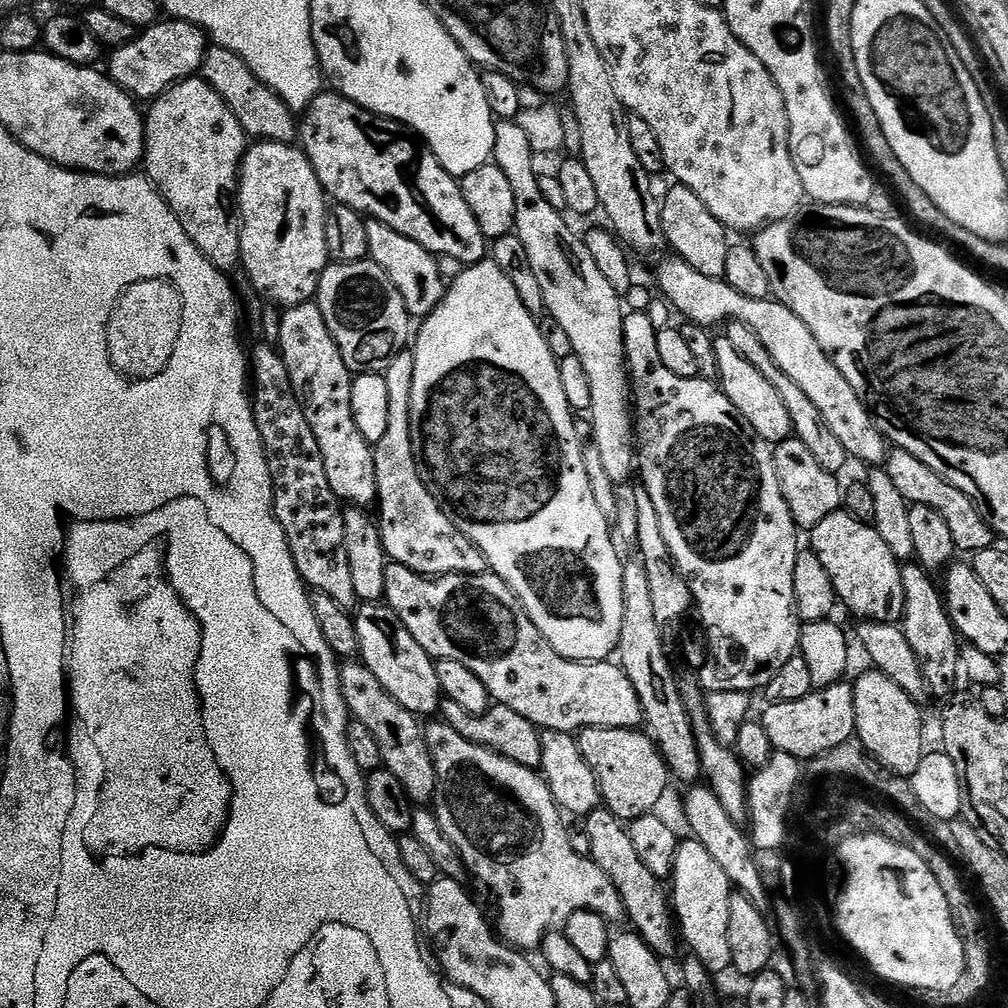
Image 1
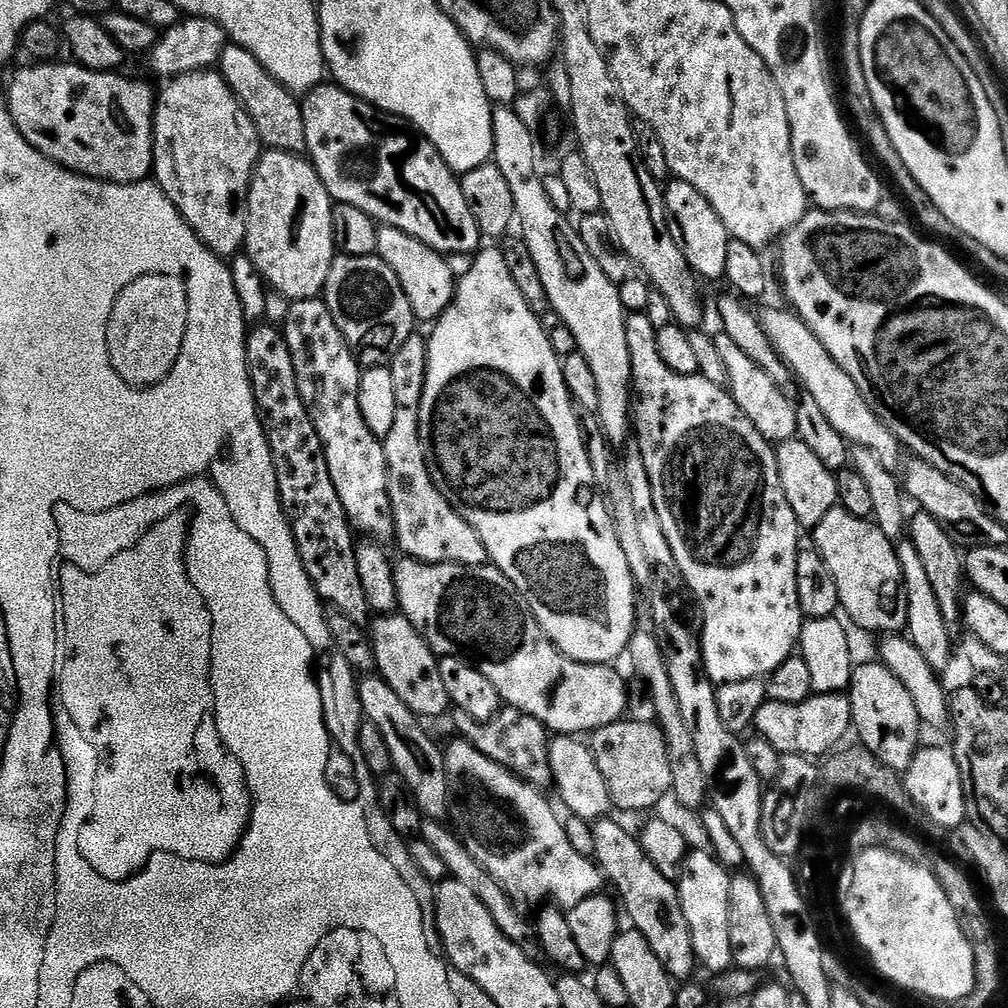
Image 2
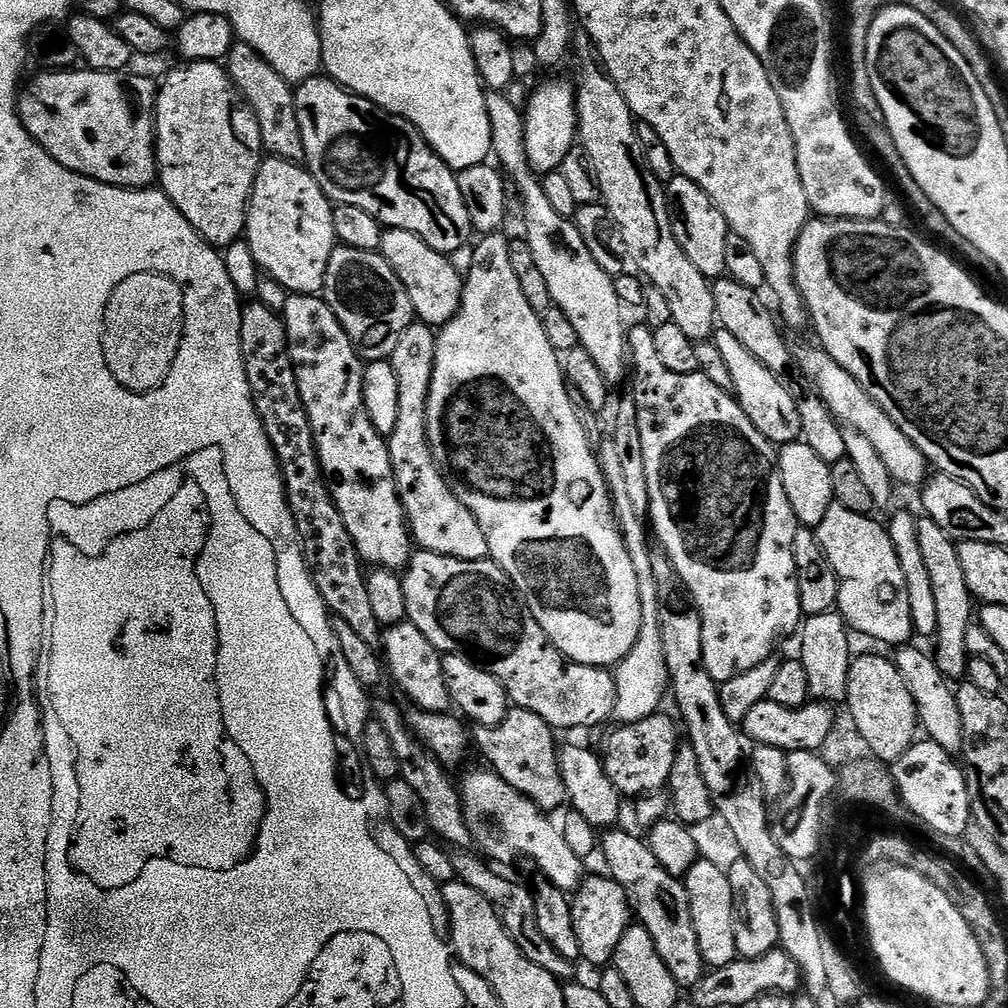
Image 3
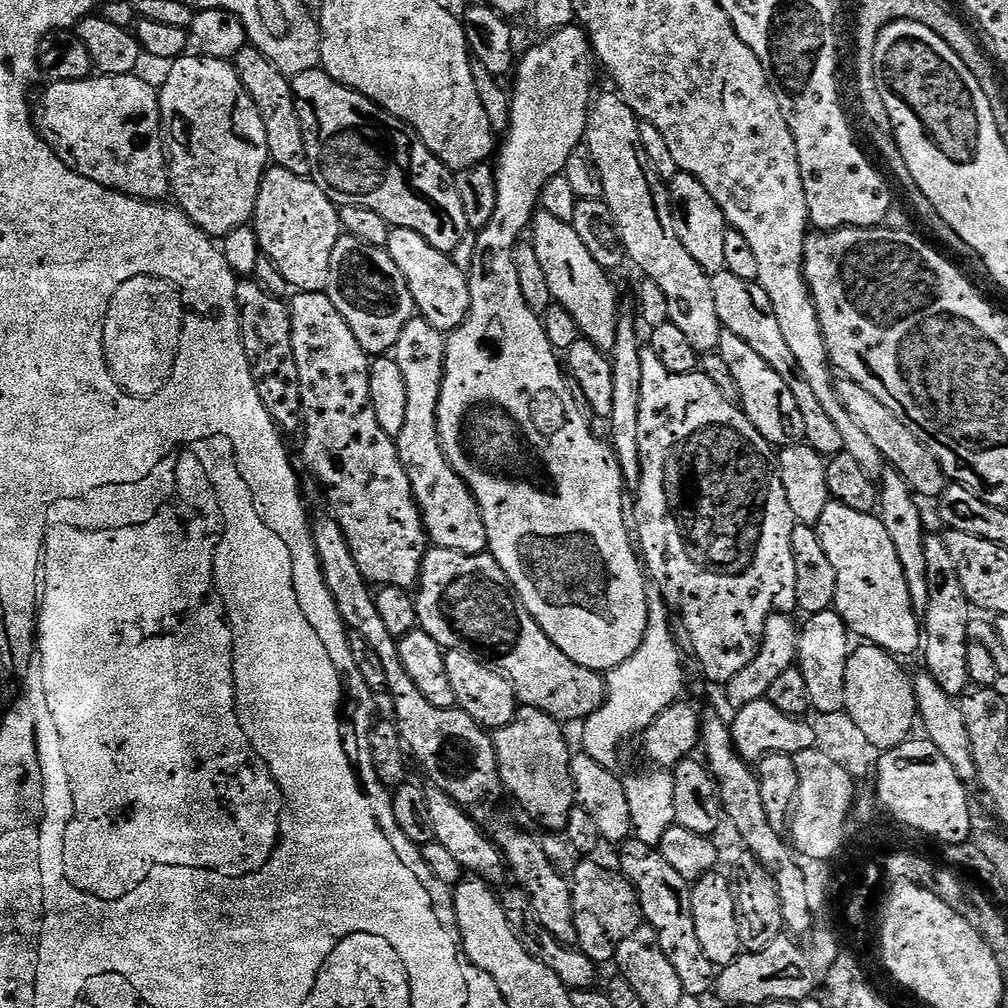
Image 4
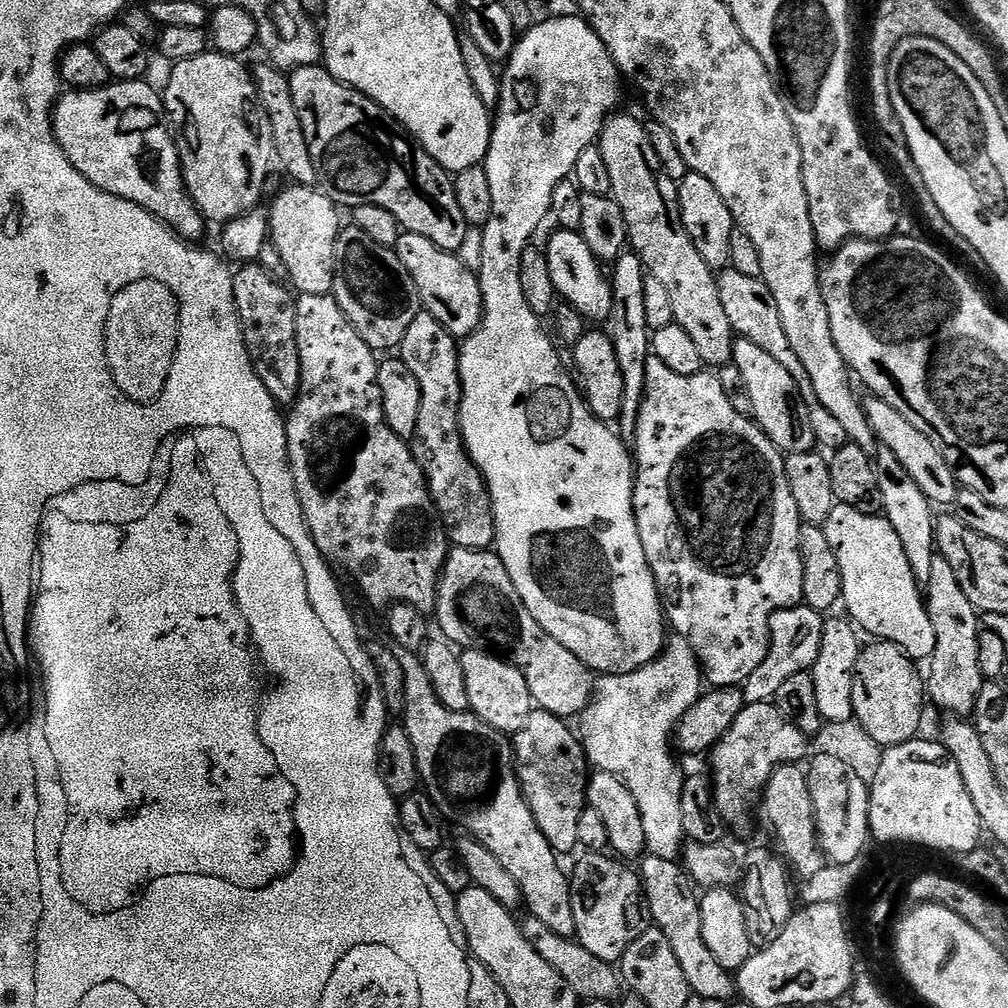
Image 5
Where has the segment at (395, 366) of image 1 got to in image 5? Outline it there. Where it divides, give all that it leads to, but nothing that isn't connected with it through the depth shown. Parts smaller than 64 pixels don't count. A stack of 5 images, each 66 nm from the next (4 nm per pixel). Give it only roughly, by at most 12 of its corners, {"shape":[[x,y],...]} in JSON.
{"shape":[[423,310],[398,358],[418,378],[412,453],[455,547],[488,550],[492,499],[460,437],[457,337]]}

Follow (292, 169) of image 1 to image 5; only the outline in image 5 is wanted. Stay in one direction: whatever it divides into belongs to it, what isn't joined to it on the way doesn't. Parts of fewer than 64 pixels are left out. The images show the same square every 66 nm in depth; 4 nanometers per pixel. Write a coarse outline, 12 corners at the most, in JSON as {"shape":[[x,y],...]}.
{"shape":[[288,186],[267,209],[297,293],[326,296],[342,227],[332,199]]}

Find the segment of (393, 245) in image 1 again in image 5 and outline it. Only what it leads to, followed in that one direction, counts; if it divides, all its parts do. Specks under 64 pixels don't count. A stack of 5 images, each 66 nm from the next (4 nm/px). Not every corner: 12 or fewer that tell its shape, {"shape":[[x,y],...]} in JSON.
{"shape":[[422,234],[394,250],[423,311],[467,338],[484,317],[479,275]]}

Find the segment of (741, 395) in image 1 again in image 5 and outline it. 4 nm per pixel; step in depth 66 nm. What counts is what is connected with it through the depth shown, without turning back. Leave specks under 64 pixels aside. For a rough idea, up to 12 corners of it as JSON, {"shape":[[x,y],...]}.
{"shape":[[737,339],[732,363],[752,416],[784,454],[813,451],[794,378],[762,346]]}

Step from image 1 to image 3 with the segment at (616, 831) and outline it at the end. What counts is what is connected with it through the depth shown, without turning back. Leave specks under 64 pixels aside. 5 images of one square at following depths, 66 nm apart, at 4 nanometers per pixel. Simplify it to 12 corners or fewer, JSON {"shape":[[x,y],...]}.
{"shape":[[605,831],[622,886],[682,990],[706,975],[683,879],[641,837]]}

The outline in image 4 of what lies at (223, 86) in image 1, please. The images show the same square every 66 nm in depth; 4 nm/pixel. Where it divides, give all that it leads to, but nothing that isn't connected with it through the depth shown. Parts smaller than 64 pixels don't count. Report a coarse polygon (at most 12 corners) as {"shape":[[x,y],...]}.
{"shape":[[238,50],[268,158],[312,176],[292,81],[262,50]]}

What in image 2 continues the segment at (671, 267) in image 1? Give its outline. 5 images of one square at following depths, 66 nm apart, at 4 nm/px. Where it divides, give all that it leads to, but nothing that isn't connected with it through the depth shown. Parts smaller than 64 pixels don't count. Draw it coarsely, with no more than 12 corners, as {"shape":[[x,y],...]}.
{"shape":[[795,312],[766,338],[849,445],[902,468],[900,440]]}

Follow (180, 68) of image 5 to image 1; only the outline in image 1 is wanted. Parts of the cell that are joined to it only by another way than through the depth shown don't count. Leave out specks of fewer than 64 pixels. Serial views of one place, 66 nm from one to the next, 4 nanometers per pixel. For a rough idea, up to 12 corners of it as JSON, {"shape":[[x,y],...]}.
{"shape":[[203,78],[151,101],[143,171],[219,272],[250,138]]}

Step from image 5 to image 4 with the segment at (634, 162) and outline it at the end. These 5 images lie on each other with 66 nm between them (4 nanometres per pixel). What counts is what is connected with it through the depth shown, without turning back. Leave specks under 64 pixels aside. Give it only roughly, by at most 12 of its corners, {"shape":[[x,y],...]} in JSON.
{"shape":[[619,94],[586,133],[627,259],[662,286],[696,353],[722,325],[712,277],[678,239],[669,185]]}

